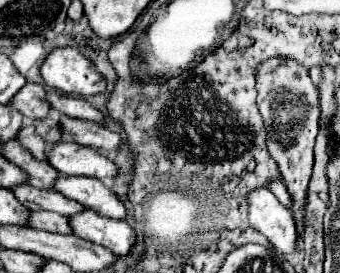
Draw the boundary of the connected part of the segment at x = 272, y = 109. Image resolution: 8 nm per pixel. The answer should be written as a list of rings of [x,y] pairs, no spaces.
[[[267,60],[259,66],[257,92],[257,106],[267,126],[269,154],[279,164],[287,190],[293,196],[293,216],[301,234],[305,216],[305,192],[313,168],[313,146],[319,132],[319,90],[301,64],[291,60]]]

